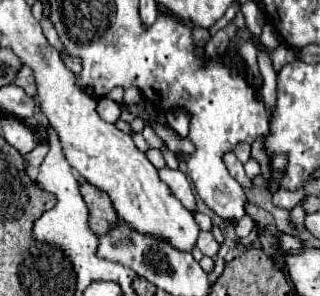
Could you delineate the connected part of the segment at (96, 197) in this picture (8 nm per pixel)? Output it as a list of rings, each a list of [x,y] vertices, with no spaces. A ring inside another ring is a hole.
[[[83,184],[81,186],[81,196],[89,206],[89,226],[97,236],[107,234],[107,230],[115,228],[117,222],[117,214],[111,206],[111,200],[107,194],[103,194],[101,190],[97,190],[91,184]]]

